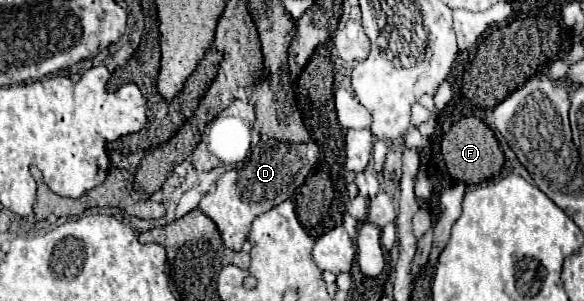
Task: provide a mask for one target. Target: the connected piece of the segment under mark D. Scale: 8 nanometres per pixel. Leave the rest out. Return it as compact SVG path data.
M271 139L259 143L251 149L251 155L243 163L239 163L235 169L225 171L219 177L215 191L203 195L199 209L217 225L223 245L233 251L241 251L253 219L263 211L269 211L271 207L279 205L281 201L293 197L293 193L303 185L317 157L319 149L313 141L297 145Z

